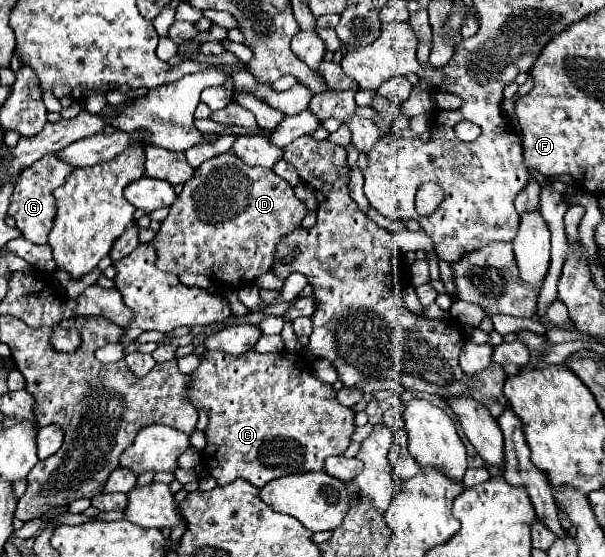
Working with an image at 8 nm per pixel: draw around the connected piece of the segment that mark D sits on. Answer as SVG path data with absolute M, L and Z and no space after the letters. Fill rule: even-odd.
M226 152L202 162L196 168L190 182L184 184L178 200L170 206L168 218L162 222L158 234L152 238L150 244L156 248L158 270L176 276L184 272L202 274L210 280L226 284L232 290L240 290L272 268L274 250L282 240L282 234L298 230L306 214L306 206L294 196L294 190L286 180L278 178L268 168L246 166L240 158L234 158L234 154Z

